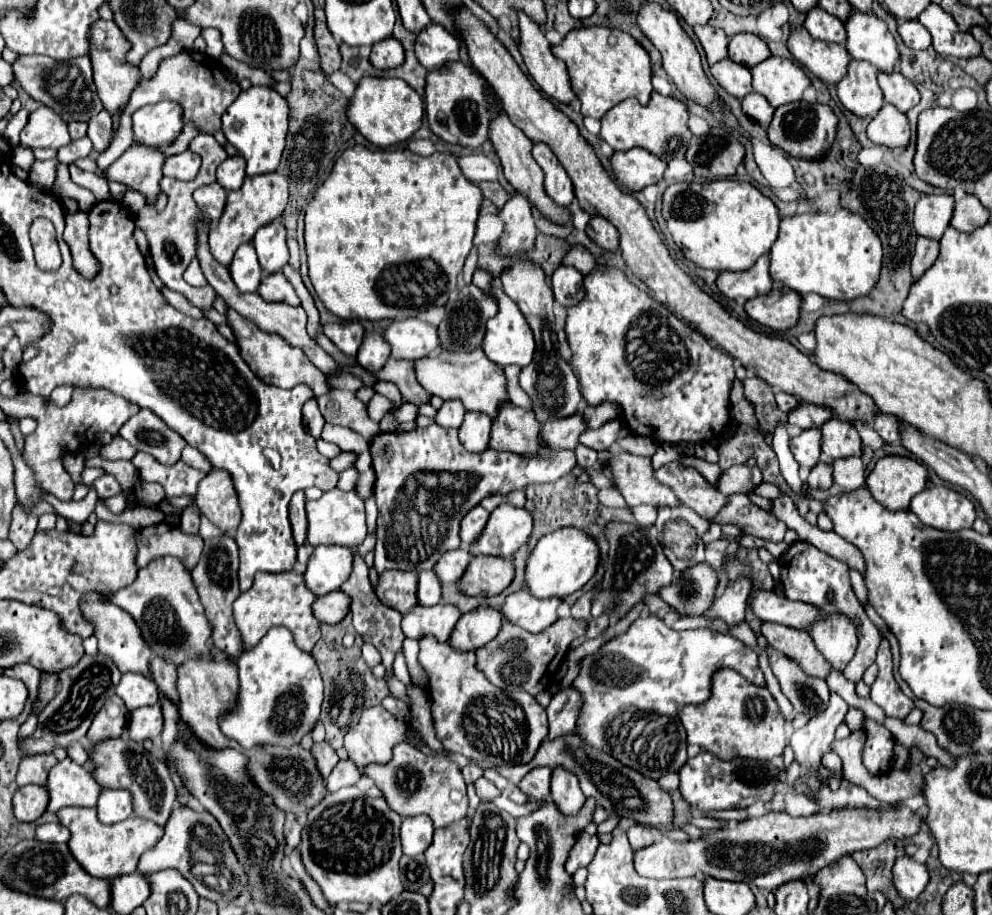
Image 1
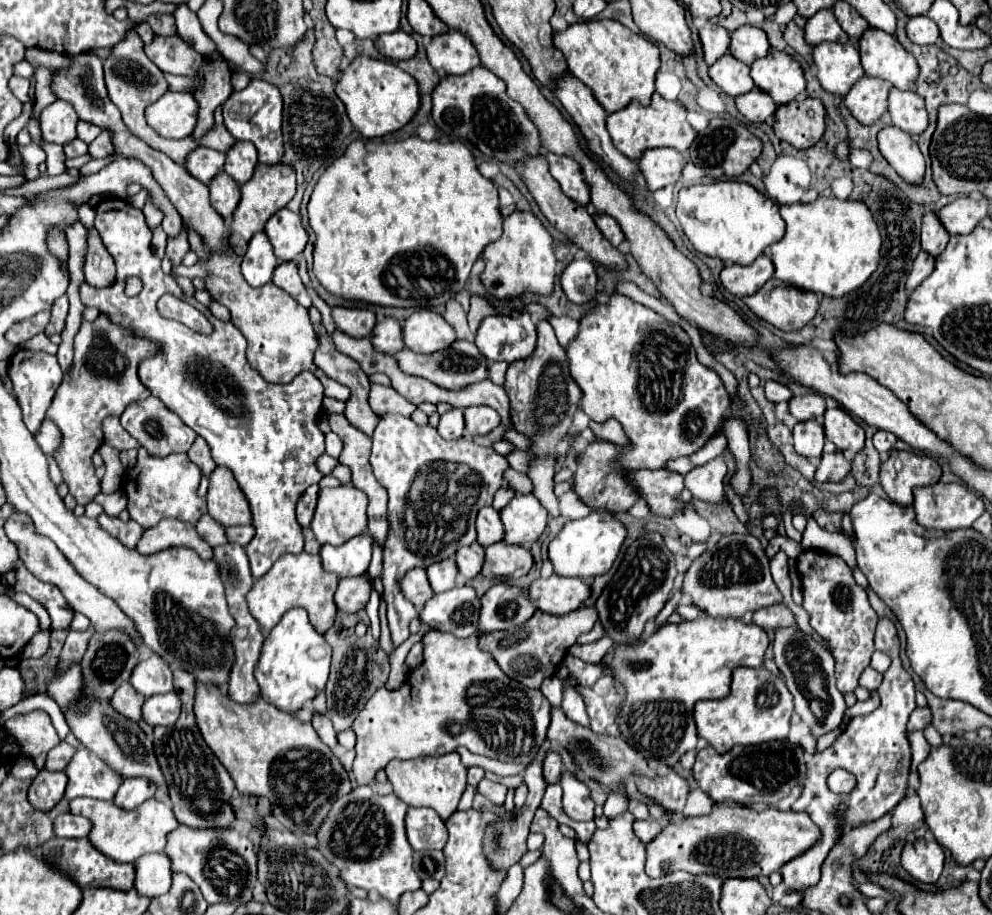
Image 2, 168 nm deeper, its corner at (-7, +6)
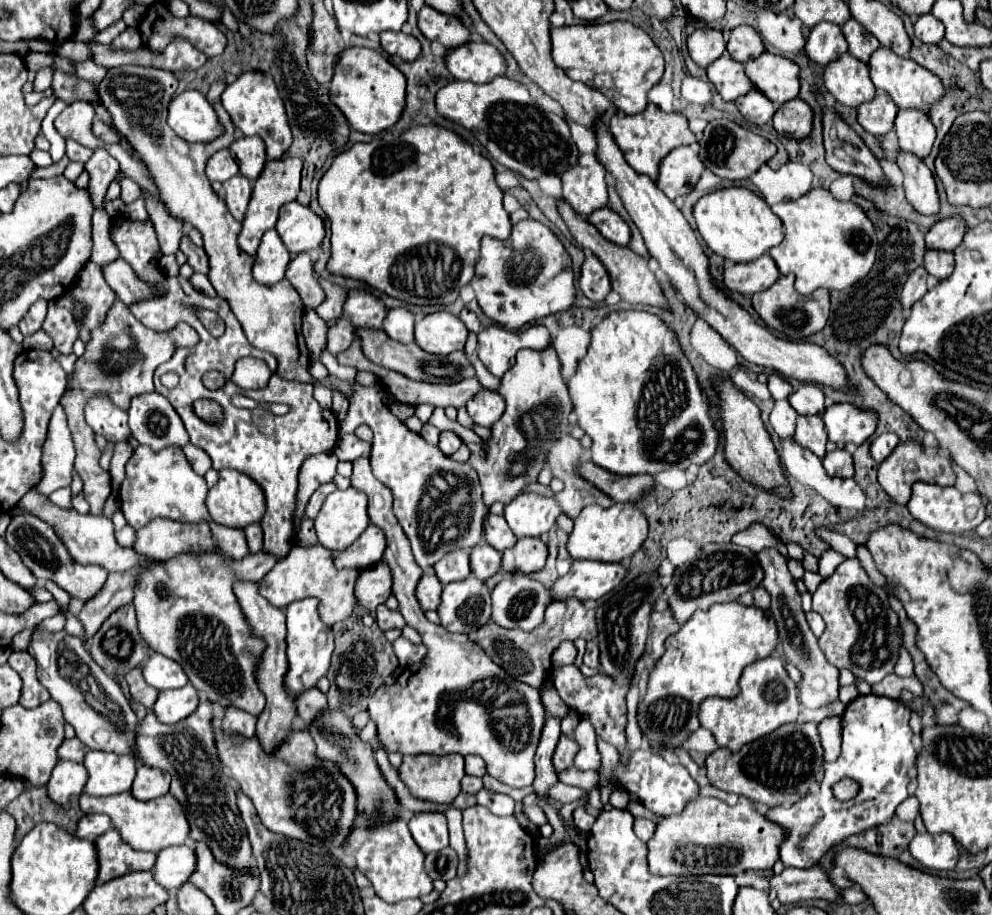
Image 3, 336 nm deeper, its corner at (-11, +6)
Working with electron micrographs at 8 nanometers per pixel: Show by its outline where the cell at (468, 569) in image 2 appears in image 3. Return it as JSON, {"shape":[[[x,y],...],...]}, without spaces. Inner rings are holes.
{"shape":[[[488,545],[472,547],[470,567],[472,567],[472,573],[480,581],[486,581],[488,577],[496,575],[498,569],[500,569],[500,561],[502,561],[502,553],[496,551],[494,547],[488,547]]]}

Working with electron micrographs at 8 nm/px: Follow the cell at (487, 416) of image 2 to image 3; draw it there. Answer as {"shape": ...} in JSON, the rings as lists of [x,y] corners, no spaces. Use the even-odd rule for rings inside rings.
{"shape":[[[488,389],[476,393],[476,397],[472,397],[466,403],[468,415],[474,419],[474,423],[482,427],[492,427],[504,413],[504,407],[506,407],[504,399],[496,391],[488,391]]]}

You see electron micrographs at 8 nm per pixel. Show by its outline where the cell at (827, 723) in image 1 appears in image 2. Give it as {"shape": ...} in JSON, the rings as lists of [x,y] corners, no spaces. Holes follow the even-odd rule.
{"shape":[[[806,549],[800,553],[796,567],[802,581],[802,607],[810,613],[810,625],[818,635],[828,639],[832,647],[836,659],[836,685],[842,693],[852,693],[858,687],[860,673],[870,665],[878,615],[870,607],[866,591],[854,581],[852,569],[842,561],[842,557]]]}

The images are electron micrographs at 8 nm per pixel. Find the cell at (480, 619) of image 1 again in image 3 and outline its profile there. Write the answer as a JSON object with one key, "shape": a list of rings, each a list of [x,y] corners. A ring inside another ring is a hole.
{"shape":[[[526,575],[502,579],[492,589],[492,621],[500,627],[536,629],[544,621],[544,611],[552,603],[540,581]]]}

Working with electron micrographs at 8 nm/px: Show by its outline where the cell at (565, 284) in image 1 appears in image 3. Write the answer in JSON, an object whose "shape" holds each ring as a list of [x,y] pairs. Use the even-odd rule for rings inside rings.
{"shape":[[[586,257],[580,275],[580,289],[590,301],[604,301],[610,293],[610,275],[598,257]]]}

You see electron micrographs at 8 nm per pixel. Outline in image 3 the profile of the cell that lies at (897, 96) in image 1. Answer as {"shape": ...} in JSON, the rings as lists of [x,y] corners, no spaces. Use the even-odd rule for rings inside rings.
{"shape":[[[900,109],[896,117],[896,135],[900,139],[900,149],[926,159],[932,151],[936,129],[924,111]]]}

